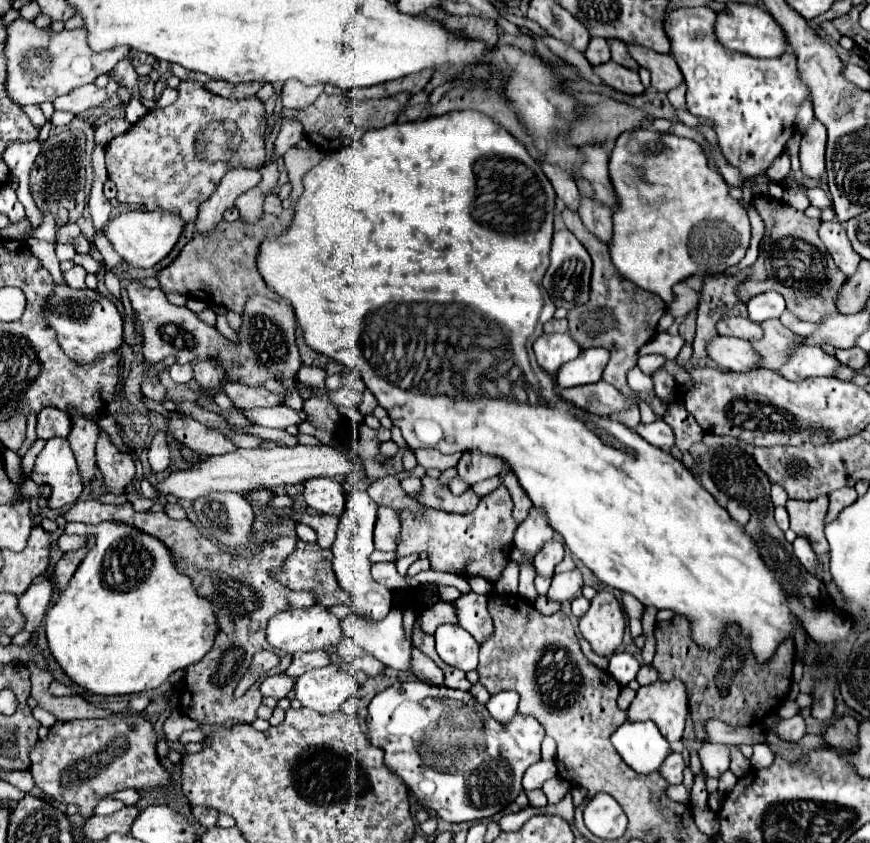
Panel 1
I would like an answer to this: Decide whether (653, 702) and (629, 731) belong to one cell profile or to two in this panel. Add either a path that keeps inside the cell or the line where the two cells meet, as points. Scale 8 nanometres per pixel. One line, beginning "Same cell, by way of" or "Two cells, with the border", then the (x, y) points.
Two cells, with the border (627, 721), (651, 720), (658, 726), (662, 736), (670, 743)

